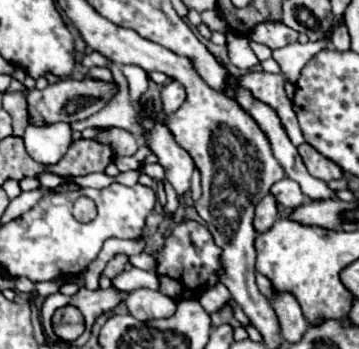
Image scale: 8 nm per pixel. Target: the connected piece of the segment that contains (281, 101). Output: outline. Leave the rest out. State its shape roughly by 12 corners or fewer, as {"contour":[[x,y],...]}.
{"contour":[[251,71],[241,83],[275,107],[295,145],[305,141],[281,75]]}

